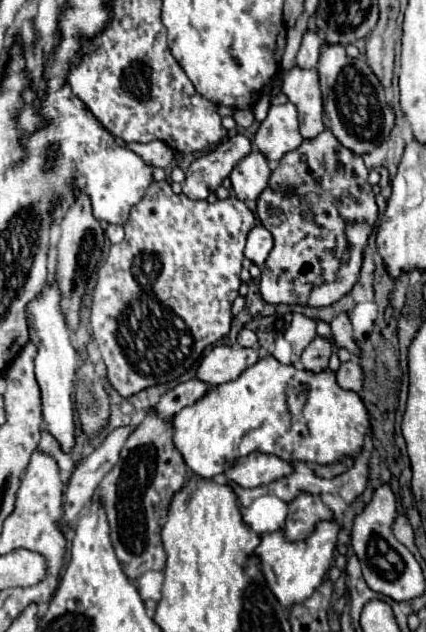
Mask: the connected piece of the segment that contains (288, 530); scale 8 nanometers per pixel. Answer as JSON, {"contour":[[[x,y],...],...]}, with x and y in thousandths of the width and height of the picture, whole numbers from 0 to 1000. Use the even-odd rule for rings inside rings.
{"contour":[[[702,783],[678,796],[678,815],[669,824],[669,847],[678,856],[721,853],[749,824],[777,824],[782,809],[744,783]]]}

